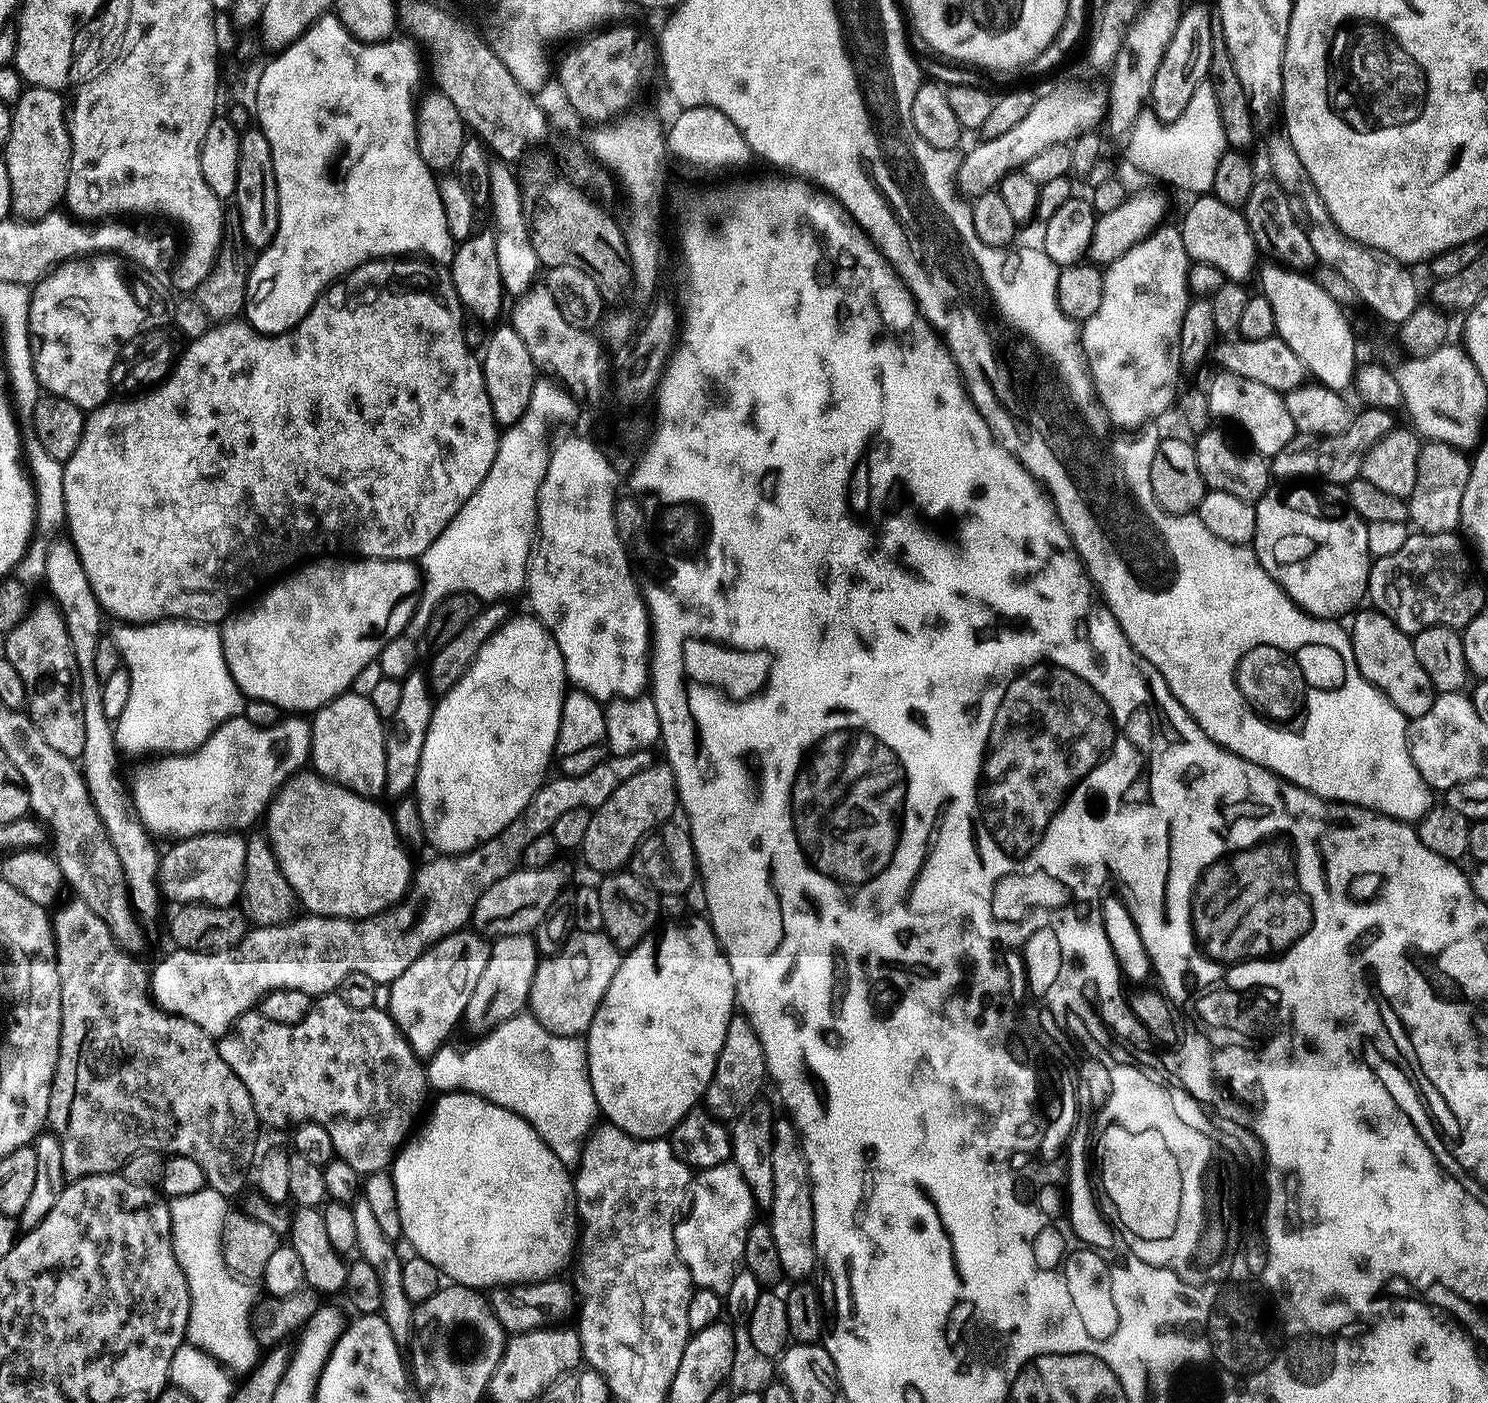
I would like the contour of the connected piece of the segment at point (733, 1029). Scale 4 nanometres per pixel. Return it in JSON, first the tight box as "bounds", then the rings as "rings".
{"bounds":[703,1015,767,1122],"rings":[[[733,1015],[732,1021],[726,1026],[726,1042],[722,1042],[714,1074],[710,1078],[708,1089],[704,1091],[703,1107],[721,1122],[735,1122],[761,1095],[760,1087],[766,1081],[767,1070],[762,1042],[758,1042],[754,1026],[750,1026],[747,1016]]]}

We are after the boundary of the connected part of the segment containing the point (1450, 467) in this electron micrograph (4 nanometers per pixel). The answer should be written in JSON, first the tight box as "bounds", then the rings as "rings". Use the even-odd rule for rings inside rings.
{"bounds":[1406,440,1471,533],"rings":[[[1437,440],[1421,443],[1414,490],[1406,497],[1408,520],[1416,532],[1455,533],[1460,528],[1462,494],[1466,494],[1466,482],[1471,469],[1469,457],[1463,451]]]}

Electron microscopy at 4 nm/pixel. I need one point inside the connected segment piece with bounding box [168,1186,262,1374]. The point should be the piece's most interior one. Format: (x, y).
(221, 1323)

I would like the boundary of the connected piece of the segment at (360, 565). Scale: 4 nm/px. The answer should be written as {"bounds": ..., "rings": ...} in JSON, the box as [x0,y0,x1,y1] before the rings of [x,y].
{"bounds":[220,558,421,714],"rings":[[[320,558],[315,562],[301,563],[295,570],[289,571],[287,575],[283,578],[277,579],[275,583],[271,585],[273,588],[253,606],[252,613],[236,610],[229,615],[227,620],[223,621],[222,627],[220,628],[220,641],[222,642],[222,650],[224,651],[224,661],[226,662],[226,666],[234,678],[234,682],[239,686],[245,697],[253,700],[274,702],[274,706],[278,706],[281,710],[287,711],[289,708],[289,710],[292,711],[289,713],[292,714],[315,713],[317,708],[320,708],[323,704],[328,704],[335,698],[335,696],[341,696],[342,693],[351,689],[352,678],[358,674],[361,663],[373,659],[374,648],[372,652],[372,640],[378,639],[377,641],[383,642],[389,639],[390,631],[388,632],[388,628],[396,628],[392,630],[407,629],[409,615],[416,610],[418,603],[418,589],[421,587],[421,584],[421,569],[410,560]]]}

